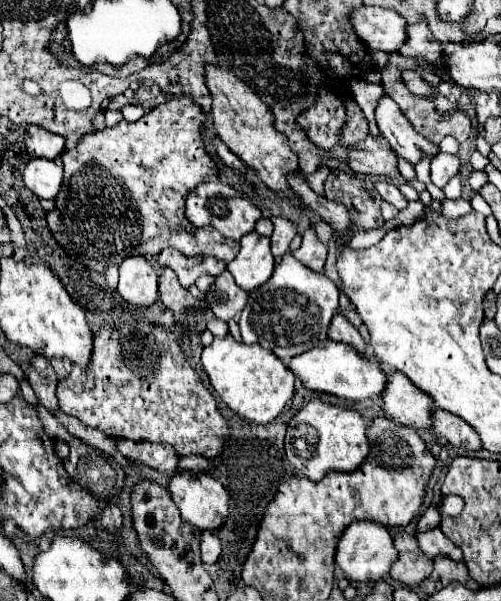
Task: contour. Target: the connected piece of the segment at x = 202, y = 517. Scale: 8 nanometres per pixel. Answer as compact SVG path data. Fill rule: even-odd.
M186 470L174 472L174 476L170 478L170 484L168 484L168 490L170 490L174 504L178 506L180 514L182 514L182 520L196 526L198 530L216 530L226 522L230 496L226 494L224 486L214 476L194 474L194 472L186 472Z

